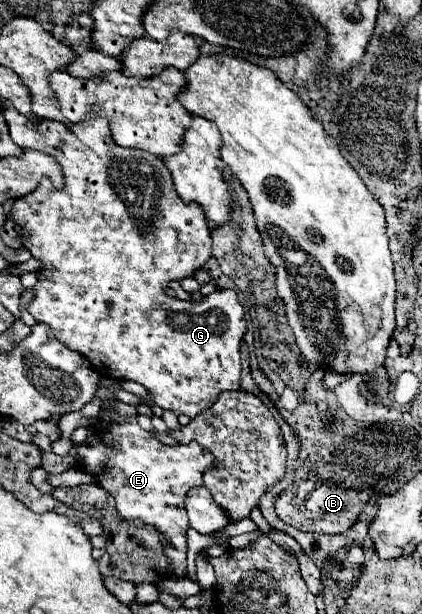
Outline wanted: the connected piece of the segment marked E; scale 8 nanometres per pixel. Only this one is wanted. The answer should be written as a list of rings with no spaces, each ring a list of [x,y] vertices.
[[[111,414],[111,422],[103,430],[91,426],[91,434],[87,442],[77,448],[77,456],[83,460],[85,472],[89,472],[95,482],[115,498],[117,512],[123,518],[143,520],[159,528],[165,552],[171,560],[171,572],[175,576],[185,576],[185,532],[189,528],[189,520],[185,518],[187,512],[183,500],[191,488],[203,484],[203,472],[215,464],[211,452],[199,444],[167,446],[143,430],[135,418],[121,420],[117,414]]]

